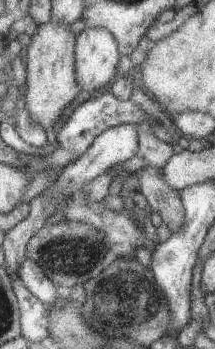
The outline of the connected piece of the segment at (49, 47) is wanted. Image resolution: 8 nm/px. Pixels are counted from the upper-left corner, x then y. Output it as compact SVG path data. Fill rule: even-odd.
M49 21L37 26L37 32L30 38L22 59L26 68L24 82L24 106L34 123L45 131L59 124L61 111L75 100L79 92L74 77L74 37L69 32L69 25L63 26L57 21Z

